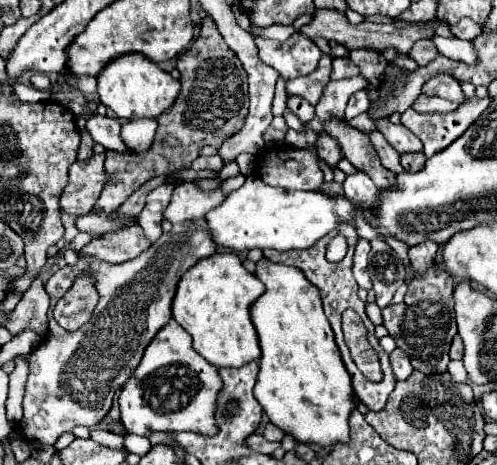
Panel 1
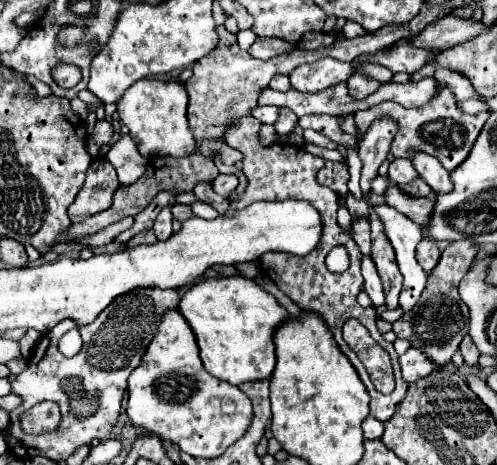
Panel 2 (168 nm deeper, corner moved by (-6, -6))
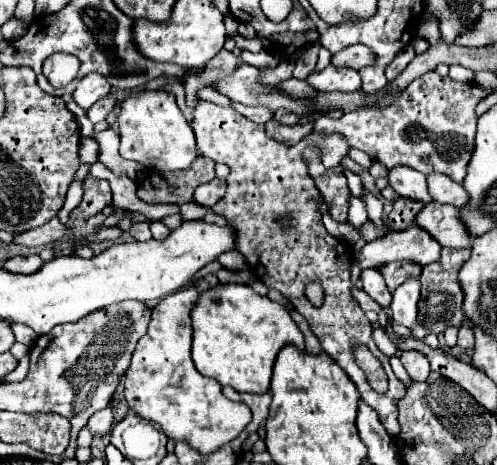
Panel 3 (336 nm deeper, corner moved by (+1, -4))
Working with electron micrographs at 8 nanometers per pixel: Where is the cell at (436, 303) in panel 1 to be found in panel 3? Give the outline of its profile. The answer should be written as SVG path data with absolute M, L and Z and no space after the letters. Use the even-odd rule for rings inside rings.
M443 248L441 258L437 262L431 262L429 266L423 266L421 272L421 300L419 300L419 318L425 322L425 326L433 334L443 334L447 326L459 326L463 324L463 294L459 286L459 270L463 262L469 258L471 250L453 250Z

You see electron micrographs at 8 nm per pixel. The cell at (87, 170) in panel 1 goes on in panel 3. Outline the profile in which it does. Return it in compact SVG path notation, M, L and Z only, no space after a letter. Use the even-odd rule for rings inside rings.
M87 176L83 182L83 202L71 212L73 216L95 216L101 212L105 206L111 204L111 190L109 182L97 180L93 176Z

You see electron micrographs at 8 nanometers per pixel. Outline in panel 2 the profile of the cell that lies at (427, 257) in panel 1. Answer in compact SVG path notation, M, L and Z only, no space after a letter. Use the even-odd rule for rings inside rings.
M424 238L418 244L418 248L416 248L416 260L424 268L424 272L432 272L432 268L440 260L440 246L438 246L438 242L430 240L430 238Z

